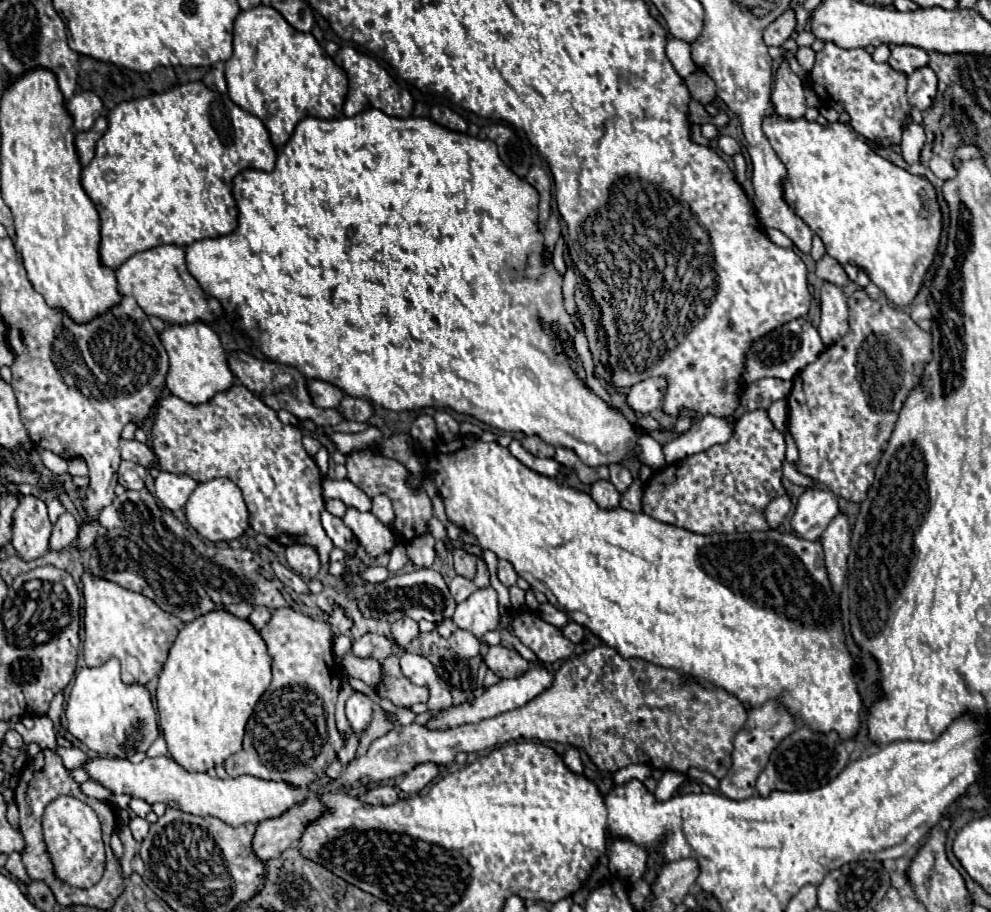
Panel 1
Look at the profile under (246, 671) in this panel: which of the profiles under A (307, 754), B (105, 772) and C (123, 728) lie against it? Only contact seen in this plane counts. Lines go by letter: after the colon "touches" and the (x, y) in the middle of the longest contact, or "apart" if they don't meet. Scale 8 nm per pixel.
A: touches (260, 695)
B: touches (185, 768)
C: touches (157, 719)

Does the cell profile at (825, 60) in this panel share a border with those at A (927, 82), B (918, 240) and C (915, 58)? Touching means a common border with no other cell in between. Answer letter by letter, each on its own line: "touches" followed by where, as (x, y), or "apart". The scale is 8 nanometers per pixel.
A: touches (906, 94)
B: touches (860, 135)
C: touches (896, 70)

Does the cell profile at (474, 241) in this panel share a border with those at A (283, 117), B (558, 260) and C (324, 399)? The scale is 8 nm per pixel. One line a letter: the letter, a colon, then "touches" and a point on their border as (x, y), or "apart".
A: touches (304, 118)
B: touches (554, 266)
C: touches (328, 382)

